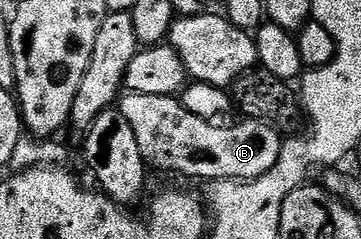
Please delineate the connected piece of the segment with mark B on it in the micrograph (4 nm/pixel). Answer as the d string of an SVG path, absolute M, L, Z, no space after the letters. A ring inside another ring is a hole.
M125 93L119 99L118 109L126 116L126 124L134 128L138 148L142 151L145 167L161 170L164 174L181 174L184 178L212 178L233 182L255 182L263 179L276 166L282 145L282 134L275 125L257 118L245 117L237 126L224 126L202 120L187 110L179 97L150 96L149 94Z

